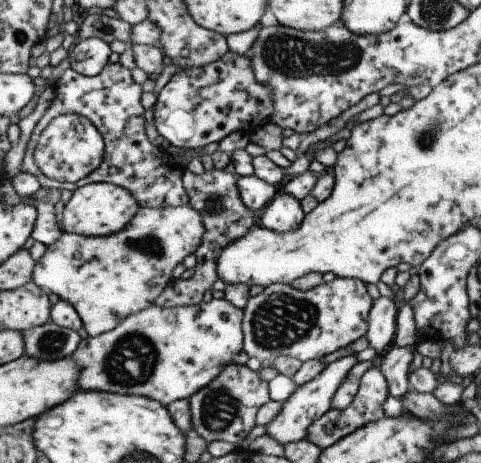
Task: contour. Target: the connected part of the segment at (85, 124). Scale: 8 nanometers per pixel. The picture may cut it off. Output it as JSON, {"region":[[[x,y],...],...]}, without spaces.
{"region":[[[70,113],[58,116],[49,123],[41,134],[35,156],[37,164],[48,177],[62,183],[76,183],[100,168],[104,161],[105,151],[104,136],[93,121]]]}

